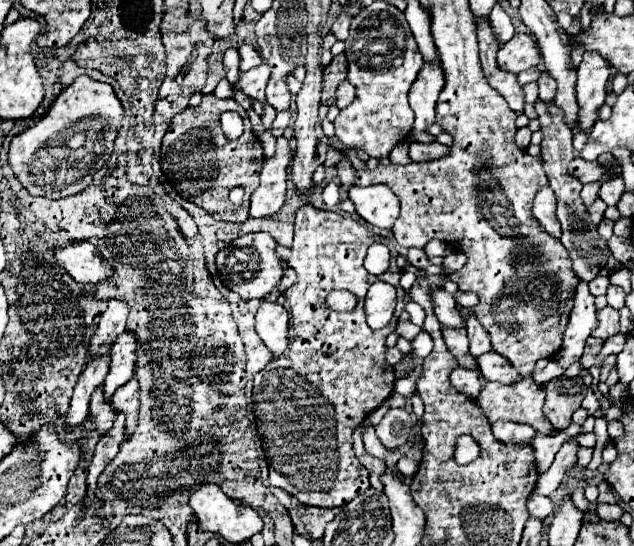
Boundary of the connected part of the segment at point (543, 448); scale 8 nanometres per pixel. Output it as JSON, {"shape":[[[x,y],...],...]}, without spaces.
{"shape":[[[574,422],[562,431],[559,431],[559,435],[535,435],[533,437],[533,449],[535,449],[535,457],[537,457],[537,469],[539,473],[547,471],[555,459],[555,453],[561,449],[561,445],[567,441],[570,437],[573,437],[581,432],[581,425]]]}

